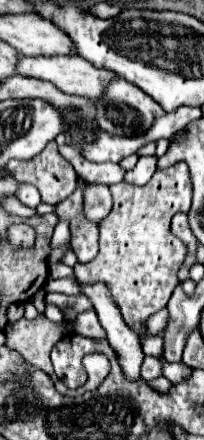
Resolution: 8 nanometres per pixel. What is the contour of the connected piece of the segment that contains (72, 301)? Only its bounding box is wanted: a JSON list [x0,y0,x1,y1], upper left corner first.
[45,293,92,322]

